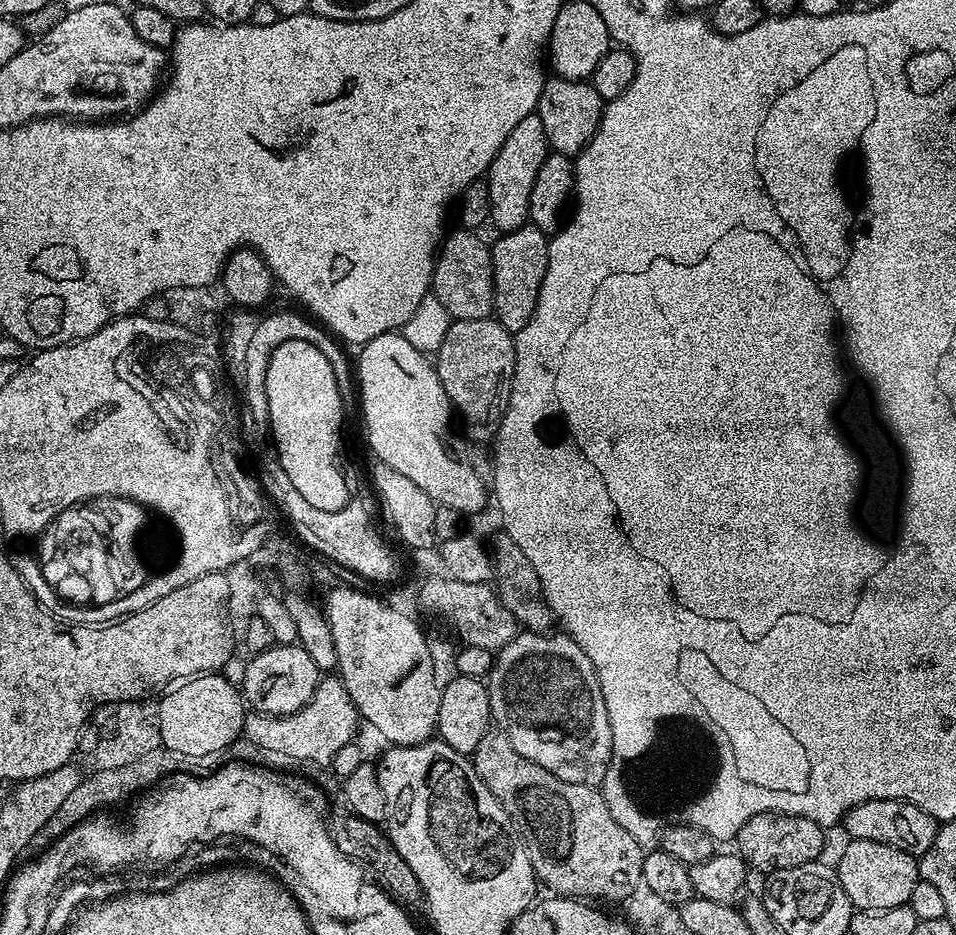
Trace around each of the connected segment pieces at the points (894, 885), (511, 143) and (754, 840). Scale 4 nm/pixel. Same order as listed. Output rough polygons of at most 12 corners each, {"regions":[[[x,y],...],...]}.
{"regions":[[[849,839],[834,871],[853,909],[908,903],[917,857]],[[522,118],[488,168],[490,224],[529,223],[549,154],[542,118]],[[763,812],[734,848],[767,874],[819,861],[825,829]]]}

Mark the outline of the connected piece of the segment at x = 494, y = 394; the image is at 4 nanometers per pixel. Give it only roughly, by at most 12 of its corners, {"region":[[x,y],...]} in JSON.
{"region":[[452,320],[436,373],[472,442],[495,441],[516,376],[513,333]]}

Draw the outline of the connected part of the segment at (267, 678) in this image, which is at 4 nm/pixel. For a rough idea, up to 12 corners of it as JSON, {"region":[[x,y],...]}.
{"region":[[273,643],[245,667],[253,712],[289,716],[322,673],[299,644]]}

